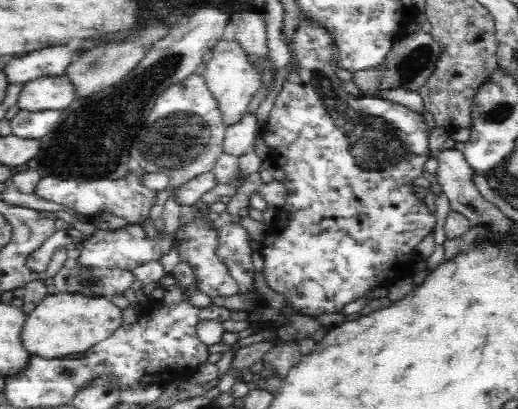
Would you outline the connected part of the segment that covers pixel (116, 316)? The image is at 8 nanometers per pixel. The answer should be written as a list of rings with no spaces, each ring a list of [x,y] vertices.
[[[58,292],[48,294],[38,303],[35,310],[27,315],[22,330],[22,342],[32,356],[40,356],[44,359],[62,358],[88,351],[92,345],[111,337],[120,325],[122,325],[122,310],[112,303],[111,297],[86,295],[85,292]]]

